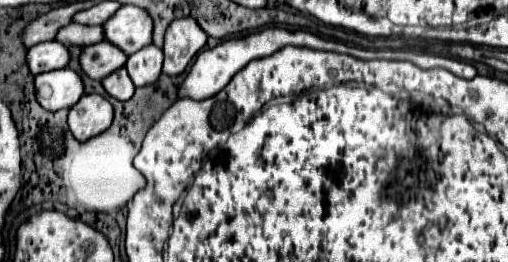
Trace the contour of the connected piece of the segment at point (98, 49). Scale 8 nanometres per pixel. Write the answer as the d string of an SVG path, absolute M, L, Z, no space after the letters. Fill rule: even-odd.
M108 41L84 47L84 51L80 55L80 65L82 65L84 73L90 79L98 79L98 81L102 81L110 73L124 67L126 61L128 61L128 55Z

